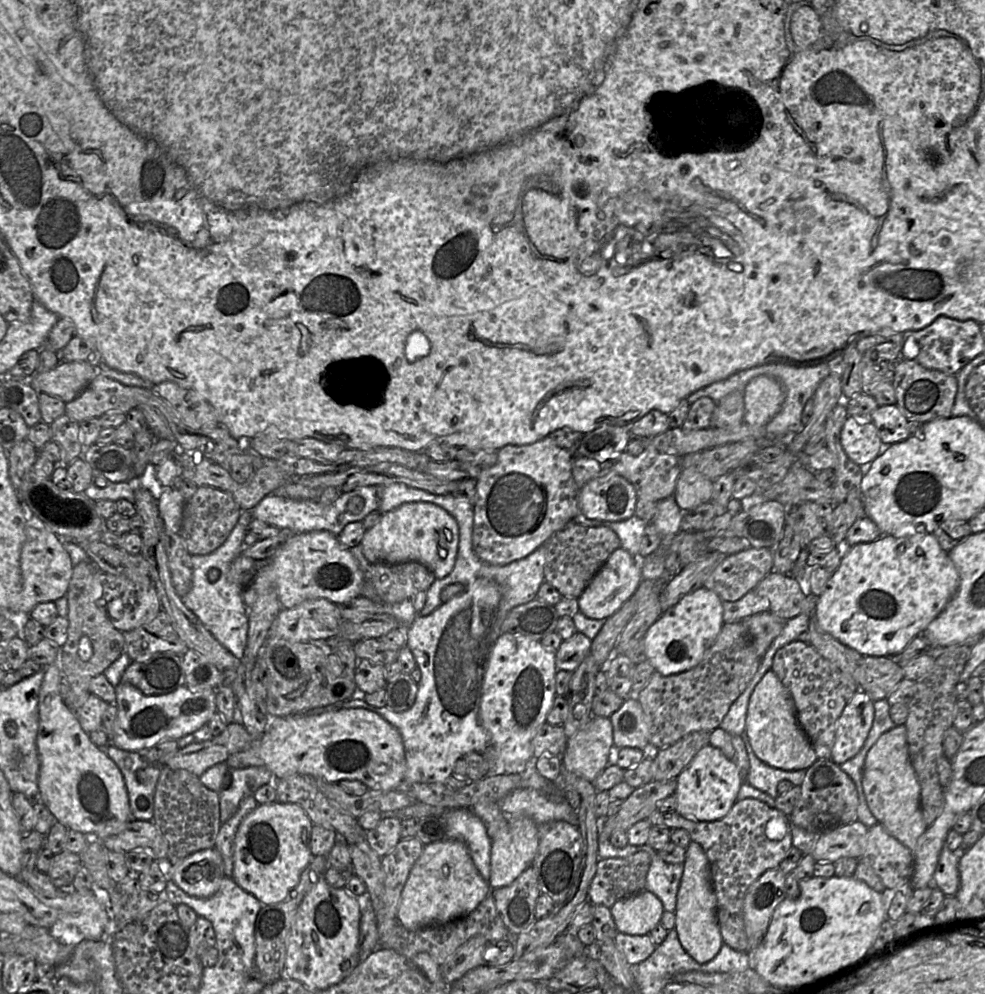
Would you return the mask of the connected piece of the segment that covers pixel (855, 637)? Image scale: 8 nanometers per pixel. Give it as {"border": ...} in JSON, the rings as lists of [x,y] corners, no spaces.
{"border":[[[917,534],[911,537],[895,537],[882,535],[872,542],[859,543],[852,546],[842,558],[839,567],[832,573],[824,592],[816,600],[816,617],[819,626],[832,635],[843,645],[858,651],[863,656],[893,657],[901,653],[909,642],[922,634],[927,626],[943,611],[949,600],[954,596],[959,586],[959,573],[944,551],[934,534]]]}

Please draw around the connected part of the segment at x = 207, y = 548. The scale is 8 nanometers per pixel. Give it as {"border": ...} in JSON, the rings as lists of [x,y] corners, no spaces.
{"border":[[[198,486],[196,492],[184,503],[180,536],[190,555],[206,555],[221,546],[236,525],[242,510],[231,494],[212,486]]]}

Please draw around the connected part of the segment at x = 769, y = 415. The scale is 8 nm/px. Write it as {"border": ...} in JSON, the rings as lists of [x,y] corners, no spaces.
{"border":[[[753,377],[744,389],[744,419],[750,426],[765,426],[781,409],[785,400],[782,384],[773,377]]]}

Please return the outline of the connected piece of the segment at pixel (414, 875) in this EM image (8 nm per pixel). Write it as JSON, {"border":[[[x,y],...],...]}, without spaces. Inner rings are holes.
{"border":[[[454,839],[432,842],[424,846],[410,870],[401,892],[397,920],[410,931],[451,922],[470,914],[491,890],[475,867],[465,843]]]}

